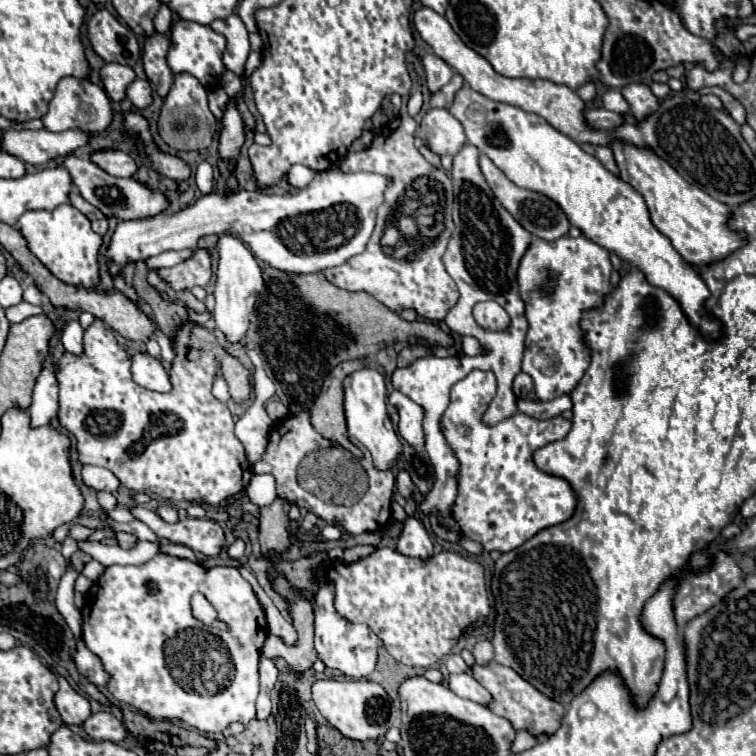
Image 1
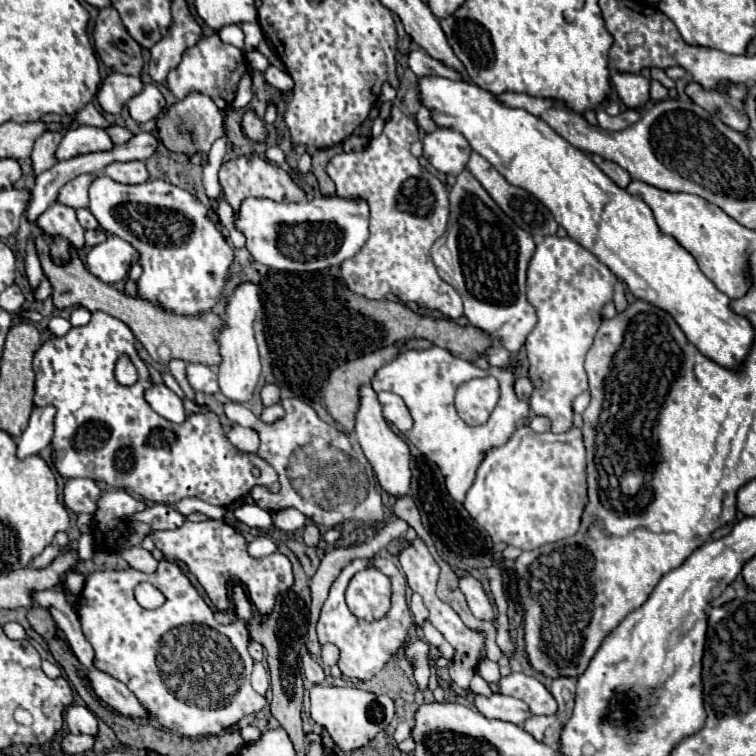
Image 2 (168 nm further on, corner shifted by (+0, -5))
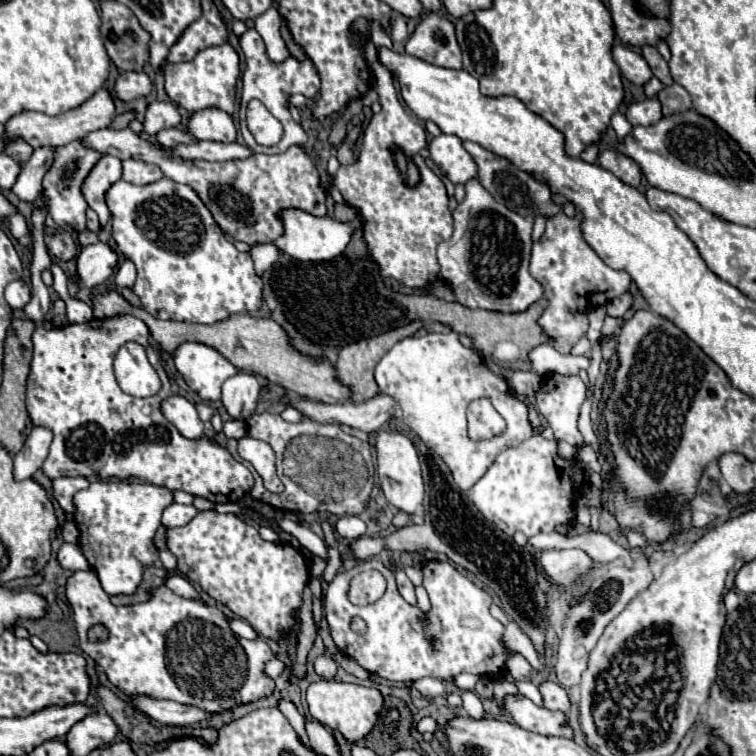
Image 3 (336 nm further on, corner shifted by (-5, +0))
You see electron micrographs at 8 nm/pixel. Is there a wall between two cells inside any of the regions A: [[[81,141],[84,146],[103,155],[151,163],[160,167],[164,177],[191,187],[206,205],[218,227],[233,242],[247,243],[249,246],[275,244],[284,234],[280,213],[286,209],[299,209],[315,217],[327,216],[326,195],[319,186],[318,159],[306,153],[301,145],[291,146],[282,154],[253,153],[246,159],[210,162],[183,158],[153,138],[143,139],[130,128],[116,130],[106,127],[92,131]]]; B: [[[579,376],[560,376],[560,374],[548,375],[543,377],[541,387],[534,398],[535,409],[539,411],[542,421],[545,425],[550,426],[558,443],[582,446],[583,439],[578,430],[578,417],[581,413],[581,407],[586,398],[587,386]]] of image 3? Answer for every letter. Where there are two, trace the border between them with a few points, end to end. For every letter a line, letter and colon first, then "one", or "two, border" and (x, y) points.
A: one
B: one

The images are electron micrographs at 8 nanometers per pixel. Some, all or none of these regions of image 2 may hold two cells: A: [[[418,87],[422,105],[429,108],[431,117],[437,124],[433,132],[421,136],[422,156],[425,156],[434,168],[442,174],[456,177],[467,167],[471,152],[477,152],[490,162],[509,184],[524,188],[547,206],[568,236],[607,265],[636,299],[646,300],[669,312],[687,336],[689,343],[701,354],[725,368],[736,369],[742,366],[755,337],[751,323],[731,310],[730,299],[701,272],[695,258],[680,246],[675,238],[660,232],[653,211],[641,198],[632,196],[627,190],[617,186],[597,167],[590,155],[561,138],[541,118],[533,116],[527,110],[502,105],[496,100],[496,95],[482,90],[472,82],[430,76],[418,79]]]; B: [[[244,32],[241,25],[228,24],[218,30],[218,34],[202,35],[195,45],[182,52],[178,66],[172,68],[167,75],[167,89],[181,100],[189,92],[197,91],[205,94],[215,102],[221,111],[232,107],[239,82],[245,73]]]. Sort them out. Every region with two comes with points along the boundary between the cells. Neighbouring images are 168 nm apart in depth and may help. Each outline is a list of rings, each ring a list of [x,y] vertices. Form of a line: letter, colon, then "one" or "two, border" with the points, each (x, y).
A: two, border (437, 127), (444, 126), (456, 129), (466, 139), (472, 150)
B: two, border (218, 34), (218, 37), (223, 42), (231, 43), (243, 51)

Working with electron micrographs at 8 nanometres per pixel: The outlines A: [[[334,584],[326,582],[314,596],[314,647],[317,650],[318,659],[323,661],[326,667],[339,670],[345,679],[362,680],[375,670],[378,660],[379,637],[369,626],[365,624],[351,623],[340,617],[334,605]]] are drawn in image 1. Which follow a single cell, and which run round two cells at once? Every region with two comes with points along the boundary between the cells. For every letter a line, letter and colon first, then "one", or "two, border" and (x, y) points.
A: one

